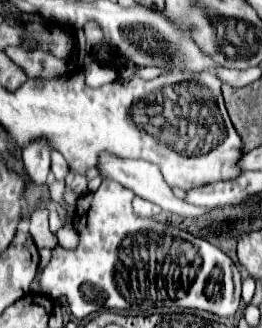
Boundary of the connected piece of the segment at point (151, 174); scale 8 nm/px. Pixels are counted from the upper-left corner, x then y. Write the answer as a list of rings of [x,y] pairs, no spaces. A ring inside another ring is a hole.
[[[100,153],[98,157],[98,165],[96,165],[98,173],[102,179],[112,179],[112,181],[118,181],[120,185],[124,185],[126,189],[134,191],[138,197],[146,199],[146,201],[152,201],[156,205],[160,205],[164,211],[170,211],[170,213],[176,213],[176,215],[182,215],[186,219],[196,219],[200,215],[204,215],[208,209],[204,207],[192,207],[192,205],[186,205],[184,201],[180,201],[178,197],[172,195],[170,187],[164,183],[162,179],[162,173],[158,171],[158,167],[154,167],[152,163],[146,163],[146,161],[136,161],[136,159],[122,159],[122,157],[116,157],[116,155],[110,155],[110,153]]]

